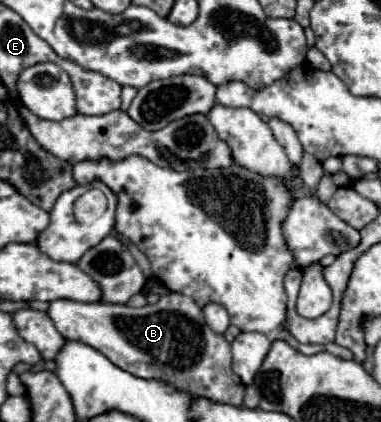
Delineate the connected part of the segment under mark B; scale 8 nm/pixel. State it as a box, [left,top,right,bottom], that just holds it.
[47,293,245,405]

